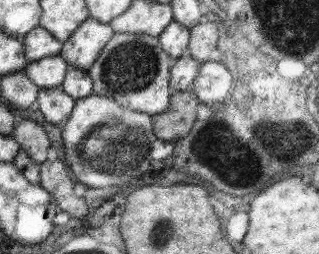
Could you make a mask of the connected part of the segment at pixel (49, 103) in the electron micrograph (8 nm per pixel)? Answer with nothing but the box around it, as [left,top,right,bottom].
[37,86,75,124]

